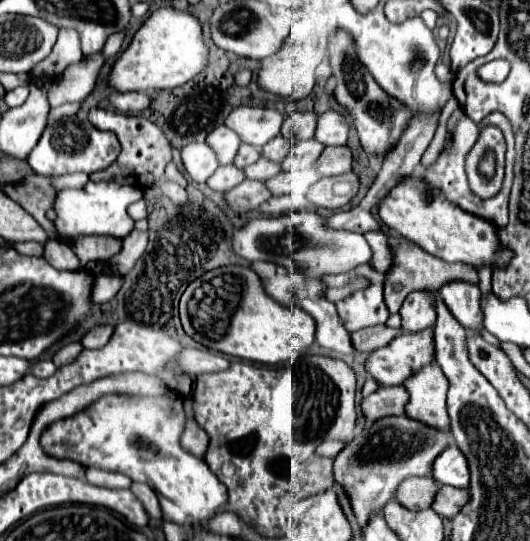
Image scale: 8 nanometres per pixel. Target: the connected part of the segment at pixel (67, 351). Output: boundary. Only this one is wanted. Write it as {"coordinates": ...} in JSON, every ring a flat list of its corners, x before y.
{"coordinates":[[65,344,65,346,61,346,55,354,53,354,53,362,55,362,55,366,63,366,63,364,67,364,67,362,73,362,75,360,75,356,79,354,83,350,83,346,81,344]]}

